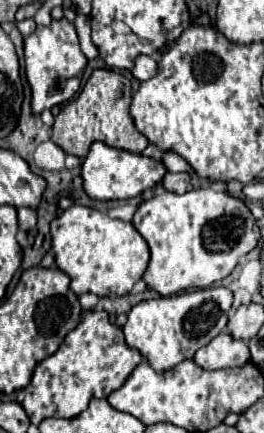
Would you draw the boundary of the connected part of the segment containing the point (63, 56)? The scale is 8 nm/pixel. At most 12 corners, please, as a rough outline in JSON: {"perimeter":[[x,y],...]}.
{"perimeter":[[65,17],[25,37],[31,111],[75,97],[87,67]]}

